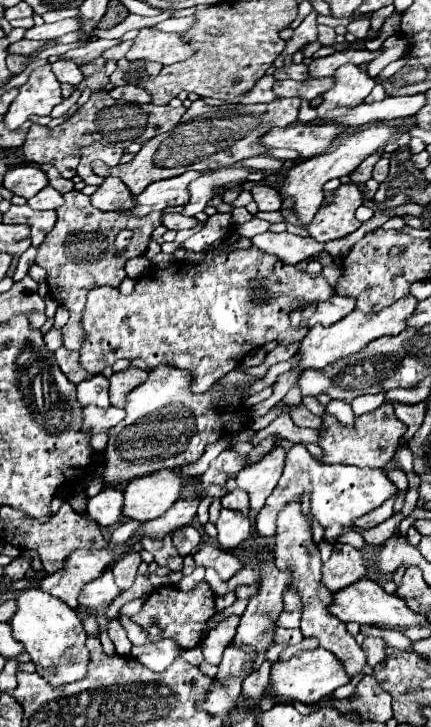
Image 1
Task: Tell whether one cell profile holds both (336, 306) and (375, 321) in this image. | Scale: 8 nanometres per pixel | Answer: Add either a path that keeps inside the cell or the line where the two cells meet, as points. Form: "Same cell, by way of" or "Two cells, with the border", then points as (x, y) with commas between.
Two cells, with the border (309, 328), (313, 328), (316, 324), (321, 324), (325, 327), (332, 326), (332, 324), (344, 319), (355, 309)

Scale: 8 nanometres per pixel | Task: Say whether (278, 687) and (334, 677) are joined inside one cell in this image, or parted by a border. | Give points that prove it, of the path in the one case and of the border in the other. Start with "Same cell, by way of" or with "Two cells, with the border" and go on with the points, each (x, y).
Same cell, by way of (297, 688)

